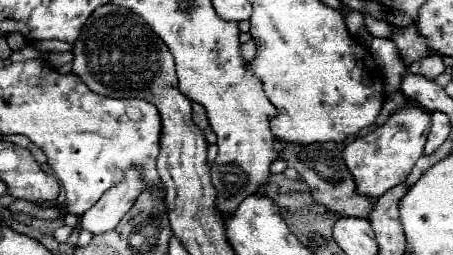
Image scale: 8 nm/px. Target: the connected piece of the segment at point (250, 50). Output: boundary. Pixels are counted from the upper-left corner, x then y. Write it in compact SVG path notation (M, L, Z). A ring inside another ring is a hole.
M241 34L241 52L243 52L243 58L249 62L255 58L255 40L251 34Z

